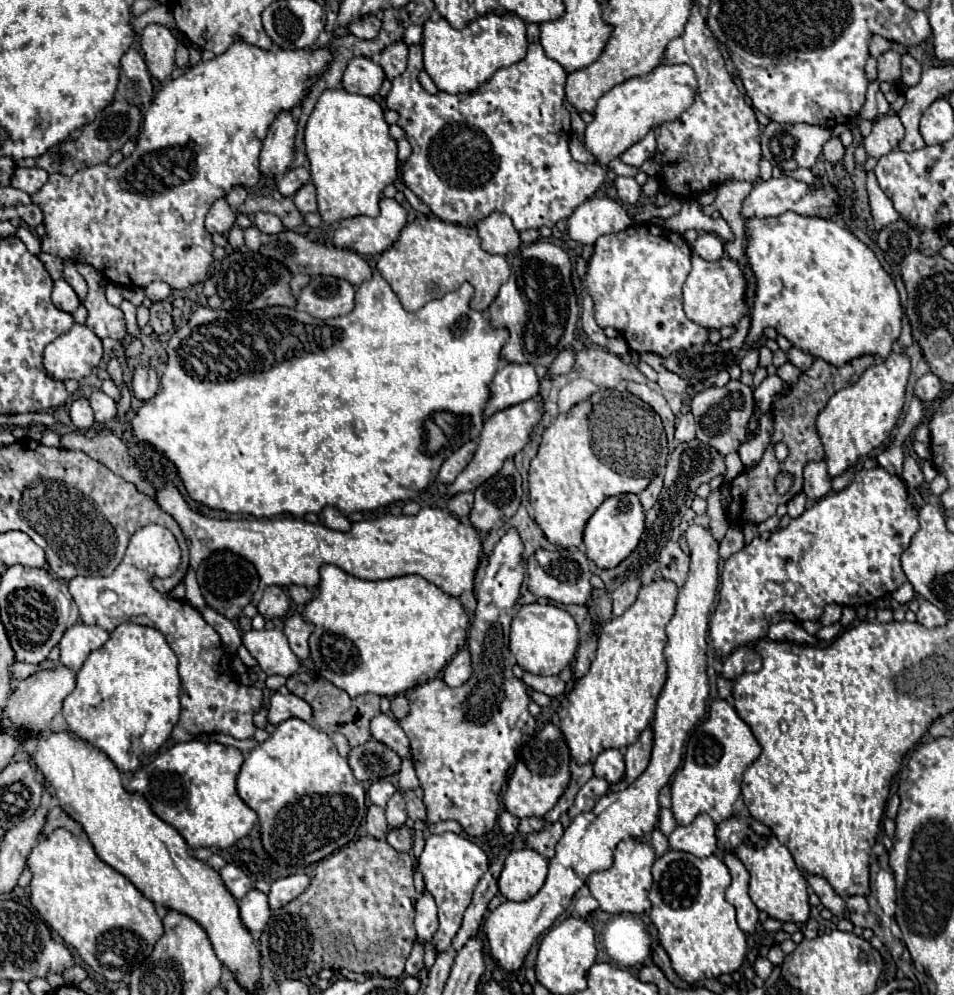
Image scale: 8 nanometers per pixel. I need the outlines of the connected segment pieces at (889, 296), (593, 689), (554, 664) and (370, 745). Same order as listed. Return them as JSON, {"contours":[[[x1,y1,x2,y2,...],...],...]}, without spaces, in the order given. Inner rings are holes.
{"contours":[[[784,212,778,218,748,218,744,256,756,278,746,346,756,344,764,328,774,328,780,336,786,336,794,348,834,366,844,366,862,354,874,354,882,360,890,354,892,342,900,336,900,296,874,252,850,230,830,218,800,216,796,212]],[[660,578,642,586,636,602,622,614,622,618,610,620,602,626,598,638,596,660,592,662,586,678,580,678,574,690,568,694,564,704,558,708,558,726,566,734,566,742,570,746,572,758,578,762,592,762,606,748,624,748,634,744,640,738,640,732,654,718,654,702,666,682,666,658,662,654,666,646,666,624,674,616,674,606,678,598,678,586,672,580]],[[538,602,526,604,518,610,518,614,512,620,510,650,518,666,532,674,542,674,542,676,560,674,560,670,574,660,578,642,580,638,574,618,566,610,554,604,538,604]],[[370,738,368,742,352,748,348,756,348,764,354,770,356,780,364,782,364,780,380,780,384,776,392,776,400,772,402,758,386,744],[366,756,370,758,370,762,364,762]]]}

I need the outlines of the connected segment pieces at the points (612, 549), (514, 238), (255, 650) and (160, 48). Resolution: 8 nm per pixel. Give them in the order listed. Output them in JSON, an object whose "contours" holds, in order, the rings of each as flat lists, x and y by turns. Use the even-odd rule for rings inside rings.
{"contours":[[[620,494,604,500,600,508,590,516,584,528,584,546,588,560,598,568,618,566,638,546,644,530,644,510,636,494]],[[492,212,476,224,482,248,490,254,514,254,520,248,520,236,506,214]],[[250,630,244,634,242,642,268,676,280,674,288,678,300,668,282,630]],[[150,24,142,30,140,44,142,44,142,52,144,52,150,74,160,82,170,80,170,74,176,68,174,52,178,44,172,32,166,26]]]}

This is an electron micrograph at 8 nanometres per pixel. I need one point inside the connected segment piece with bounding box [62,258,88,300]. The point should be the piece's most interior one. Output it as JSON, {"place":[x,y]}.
{"place":[70,274]}

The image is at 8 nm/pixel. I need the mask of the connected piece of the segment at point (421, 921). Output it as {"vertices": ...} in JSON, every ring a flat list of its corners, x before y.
{"vertices":[[428,892,424,896,420,896,418,902,416,902,414,926,416,926,416,932,418,932,418,940,422,944,426,944,434,936,434,932,438,930,436,904,434,904,434,898]]}

